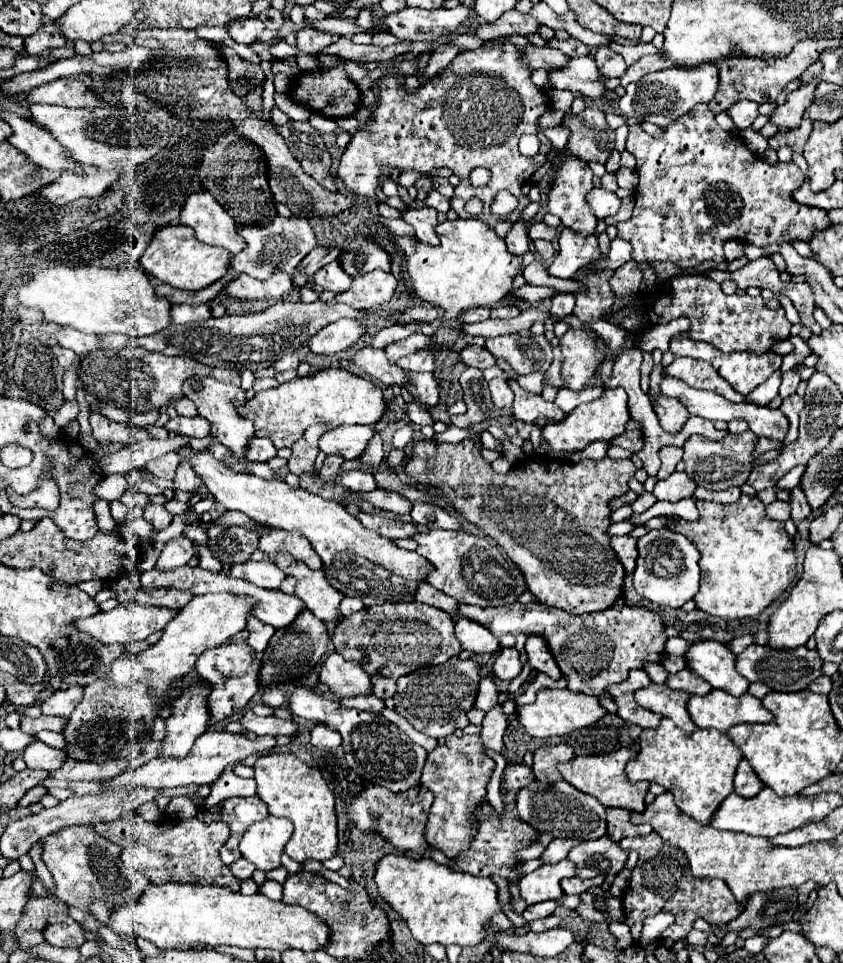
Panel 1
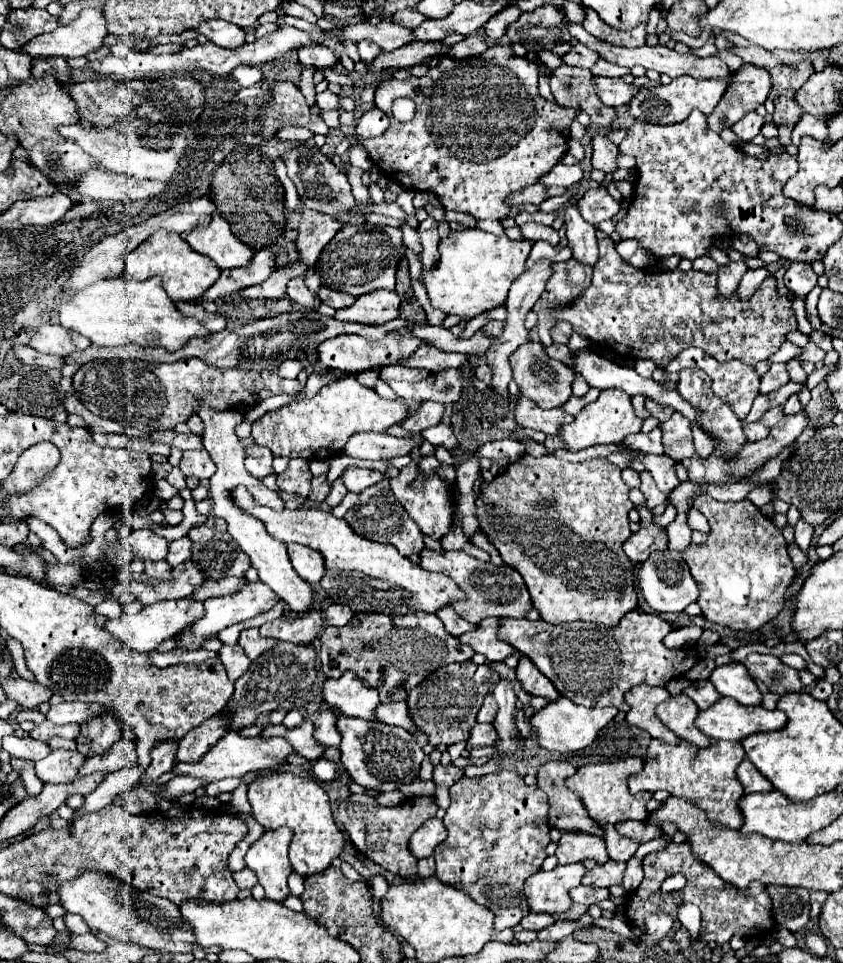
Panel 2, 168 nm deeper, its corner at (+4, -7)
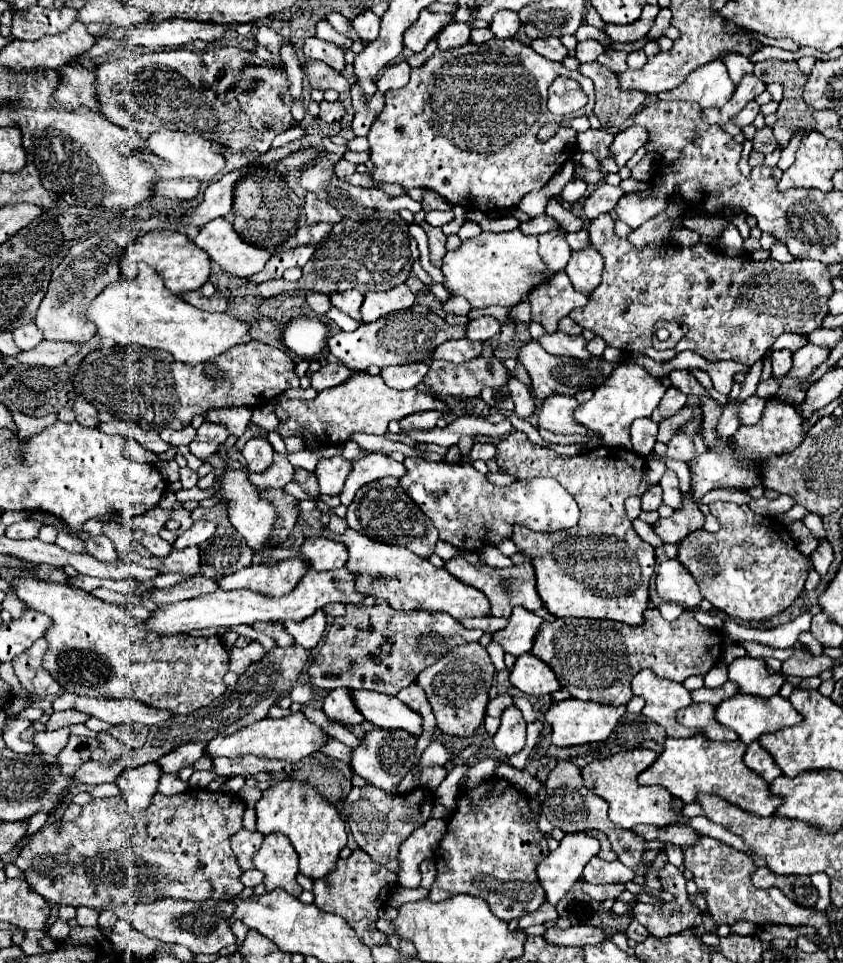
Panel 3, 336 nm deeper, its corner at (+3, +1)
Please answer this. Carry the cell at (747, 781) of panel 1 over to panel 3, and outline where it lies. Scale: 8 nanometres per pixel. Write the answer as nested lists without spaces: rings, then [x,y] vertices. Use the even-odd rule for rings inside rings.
[[[754,741],[754,743],[748,745],[748,751],[746,751],[746,755],[744,755],[744,763],[746,763],[752,771],[756,771],[762,779],[766,779],[768,783],[770,783],[772,779],[776,779],[776,777],[782,775],[780,767],[774,763],[774,757],[772,757],[768,751],[764,751],[758,741]]]

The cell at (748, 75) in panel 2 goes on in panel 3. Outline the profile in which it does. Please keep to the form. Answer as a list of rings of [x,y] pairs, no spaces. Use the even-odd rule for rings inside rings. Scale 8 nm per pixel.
[[[744,75],[744,79],[740,81],[740,85],[736,87],[732,99],[720,111],[702,111],[702,119],[706,123],[710,123],[710,125],[726,123],[738,111],[742,111],[746,107],[746,103],[750,103],[756,95],[760,95],[764,89],[766,89],[766,85],[756,75]]]

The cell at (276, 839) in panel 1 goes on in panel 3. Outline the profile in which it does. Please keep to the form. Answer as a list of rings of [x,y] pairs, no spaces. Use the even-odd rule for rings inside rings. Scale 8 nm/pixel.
[[[266,835],[262,847],[254,855],[254,865],[264,873],[266,891],[280,887],[294,897],[302,893],[302,887],[296,881],[298,855],[284,835]]]

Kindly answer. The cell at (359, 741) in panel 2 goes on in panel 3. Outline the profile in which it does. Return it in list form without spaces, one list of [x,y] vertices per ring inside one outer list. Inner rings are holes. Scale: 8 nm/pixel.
[[[372,729],[360,747],[354,749],[352,769],[356,775],[366,779],[366,783],[386,791],[388,795],[398,795],[398,785],[406,777],[406,773],[414,765],[416,739],[406,731],[388,731],[388,729]]]

